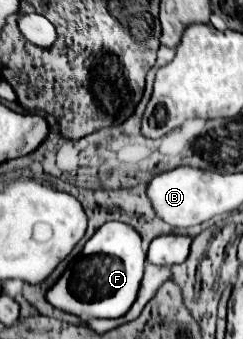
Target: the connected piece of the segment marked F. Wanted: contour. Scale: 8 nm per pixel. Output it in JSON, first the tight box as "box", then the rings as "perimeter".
{"box":[45,221,145,317],"perimeter":[[[109,221],[97,229],[97,233],[85,243],[83,251],[71,261],[63,275],[45,293],[45,299],[77,317],[121,317],[137,299],[137,291],[143,279],[145,251],[141,249],[141,237],[119,221]]]}

